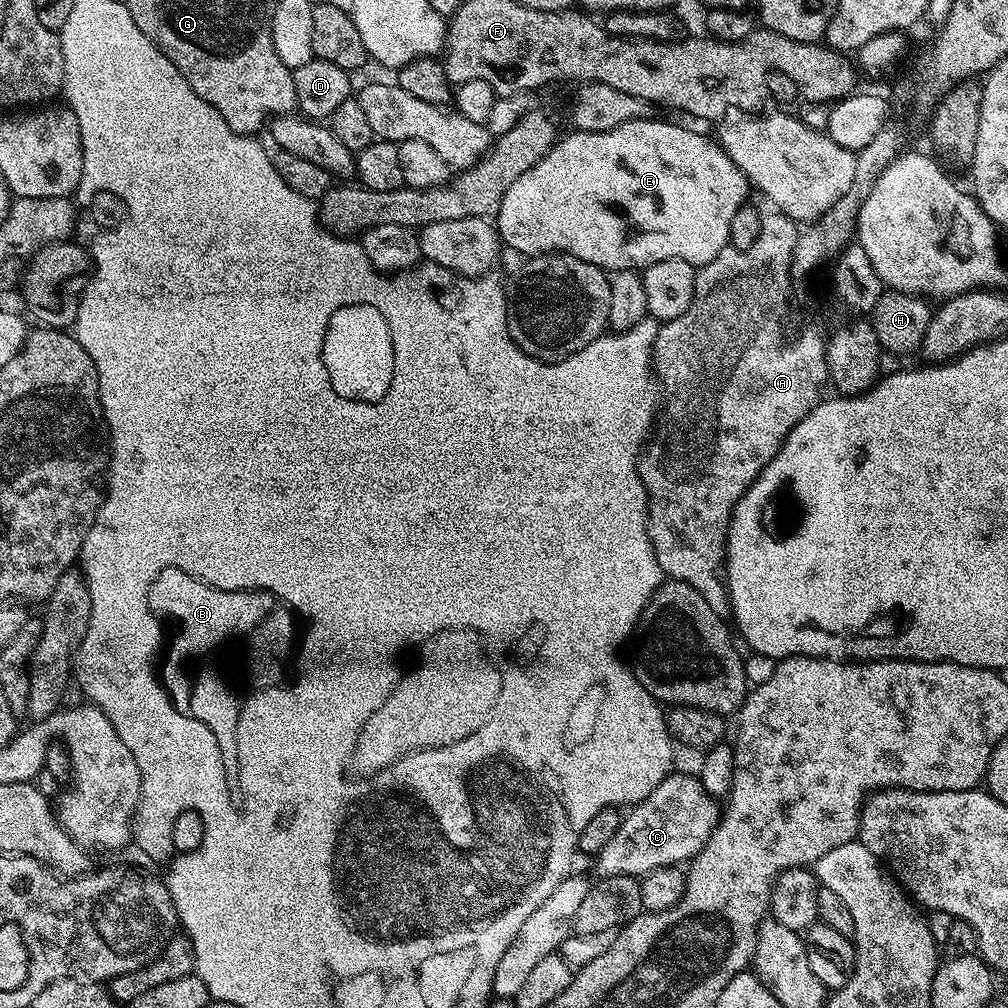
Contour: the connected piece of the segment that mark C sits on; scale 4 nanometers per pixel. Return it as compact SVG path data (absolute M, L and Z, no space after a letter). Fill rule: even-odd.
M676 770L645 800L631 805L627 812L620 821L618 834L614 834L614 838L610 838L610 842L606 842L606 846L602 846L602 850L594 858L597 877L643 878L659 868L671 868L691 861L692 857L704 849L710 834L719 824L722 808L704 789L700 779Z

